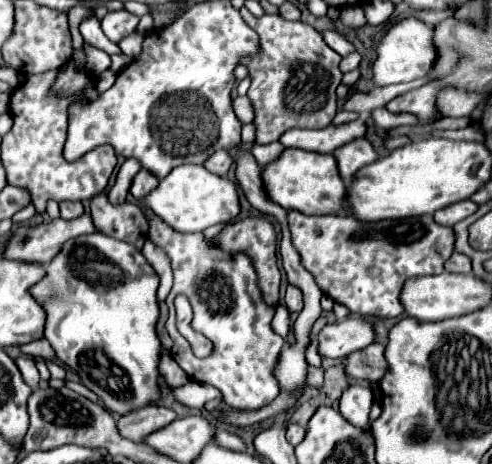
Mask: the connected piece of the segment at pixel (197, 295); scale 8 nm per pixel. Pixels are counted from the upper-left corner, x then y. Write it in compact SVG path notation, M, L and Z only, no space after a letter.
M145 208L145 212L149 216L149 240L159 246L171 260L173 288L167 296L167 306L171 308L171 298L185 294L193 308L191 328L207 336L215 346L209 358L195 358L187 340L177 332L175 314L169 310L165 328L173 340L173 360L191 380L215 386L229 408L259 410L261 406L273 402L279 390L279 384L273 378L273 366L285 340L271 330L275 308L267 306L261 298L251 260L245 254L223 254L215 250L215 246L203 238L203 234L175 232L165 226L165 222L159 220L149 208Z

